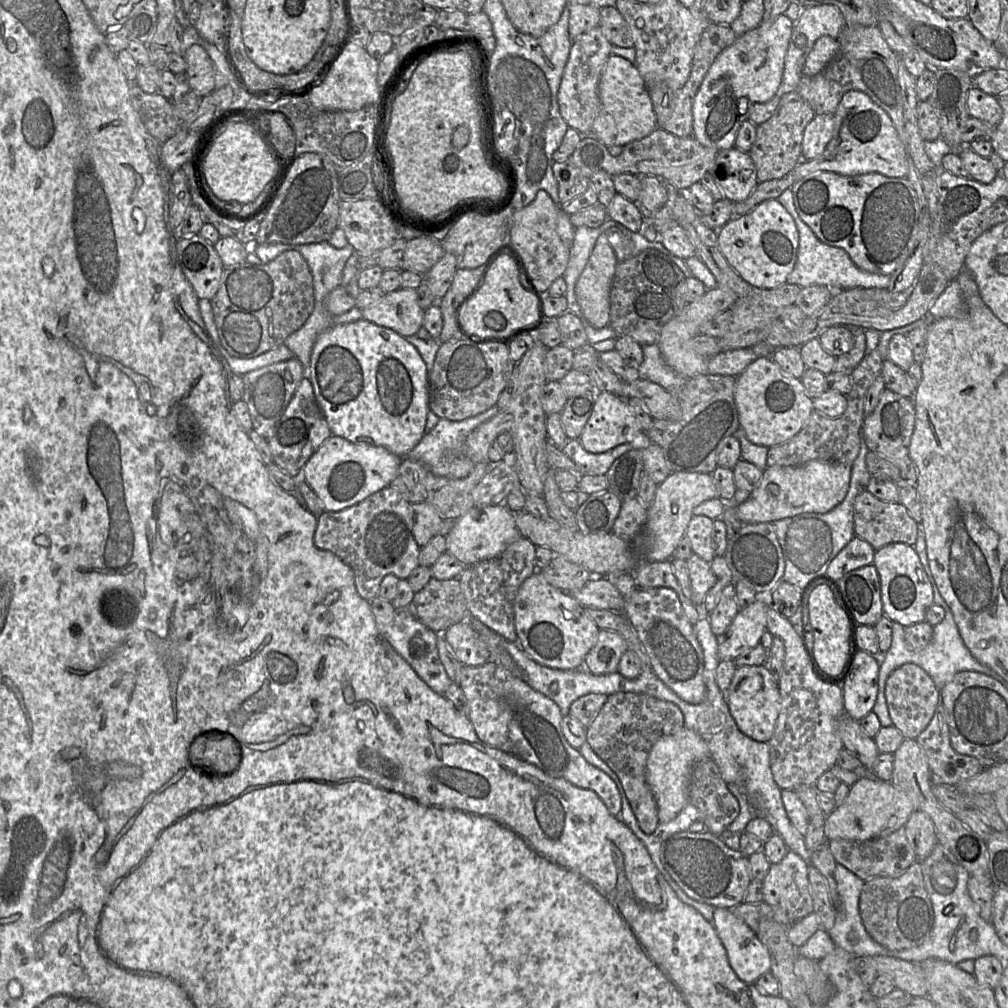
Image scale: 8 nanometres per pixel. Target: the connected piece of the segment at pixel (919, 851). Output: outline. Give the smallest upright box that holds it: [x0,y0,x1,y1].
[903,809,938,861]

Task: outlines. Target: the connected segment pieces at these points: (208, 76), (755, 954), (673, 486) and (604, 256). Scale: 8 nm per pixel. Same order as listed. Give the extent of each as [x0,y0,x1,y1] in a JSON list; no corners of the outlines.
[[183,44,216,98],[712,908,771,984],[645,472,719,562],[575,233,618,329]]

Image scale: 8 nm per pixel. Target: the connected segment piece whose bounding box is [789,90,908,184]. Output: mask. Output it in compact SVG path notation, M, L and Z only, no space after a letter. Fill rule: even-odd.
M855 90L846 92L833 118L832 139L818 158L801 160L789 173L793 178L793 184L817 172L834 172L842 176L857 176L875 172L889 178L907 177L907 154L897 130L887 113L866 94Z

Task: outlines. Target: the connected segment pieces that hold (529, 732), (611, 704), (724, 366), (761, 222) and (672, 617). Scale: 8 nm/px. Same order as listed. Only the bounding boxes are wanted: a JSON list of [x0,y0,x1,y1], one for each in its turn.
[[454,661,622,817],[587,691,685,833],[708,348,763,378],[717,200,799,289],[624,587,706,703]]

